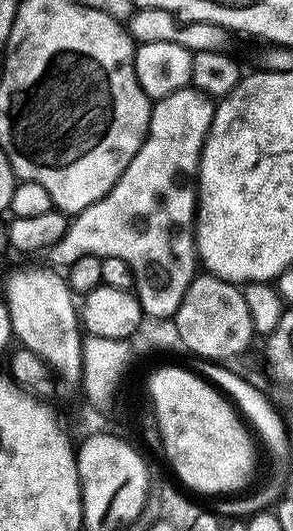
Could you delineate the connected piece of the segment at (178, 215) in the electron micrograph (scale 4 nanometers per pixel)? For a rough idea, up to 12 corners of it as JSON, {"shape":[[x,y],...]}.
{"shape":[[214,100],[153,103],[139,153],[48,266],[119,257],[151,319],[194,275]]}

